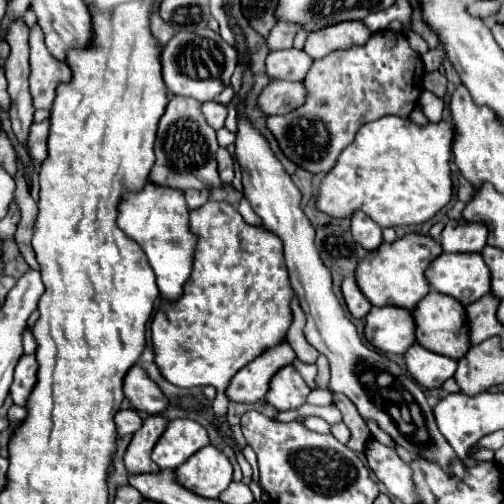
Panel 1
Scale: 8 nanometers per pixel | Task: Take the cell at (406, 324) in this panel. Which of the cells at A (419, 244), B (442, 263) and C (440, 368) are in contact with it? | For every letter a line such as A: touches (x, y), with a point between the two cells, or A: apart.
A: touches (392, 306)
B: apart
C: touches (409, 348)

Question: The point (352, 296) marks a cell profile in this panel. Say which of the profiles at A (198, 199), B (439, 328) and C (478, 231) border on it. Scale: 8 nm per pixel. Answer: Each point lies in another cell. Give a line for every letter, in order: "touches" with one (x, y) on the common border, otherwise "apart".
A: apart
B: apart
C: apart

